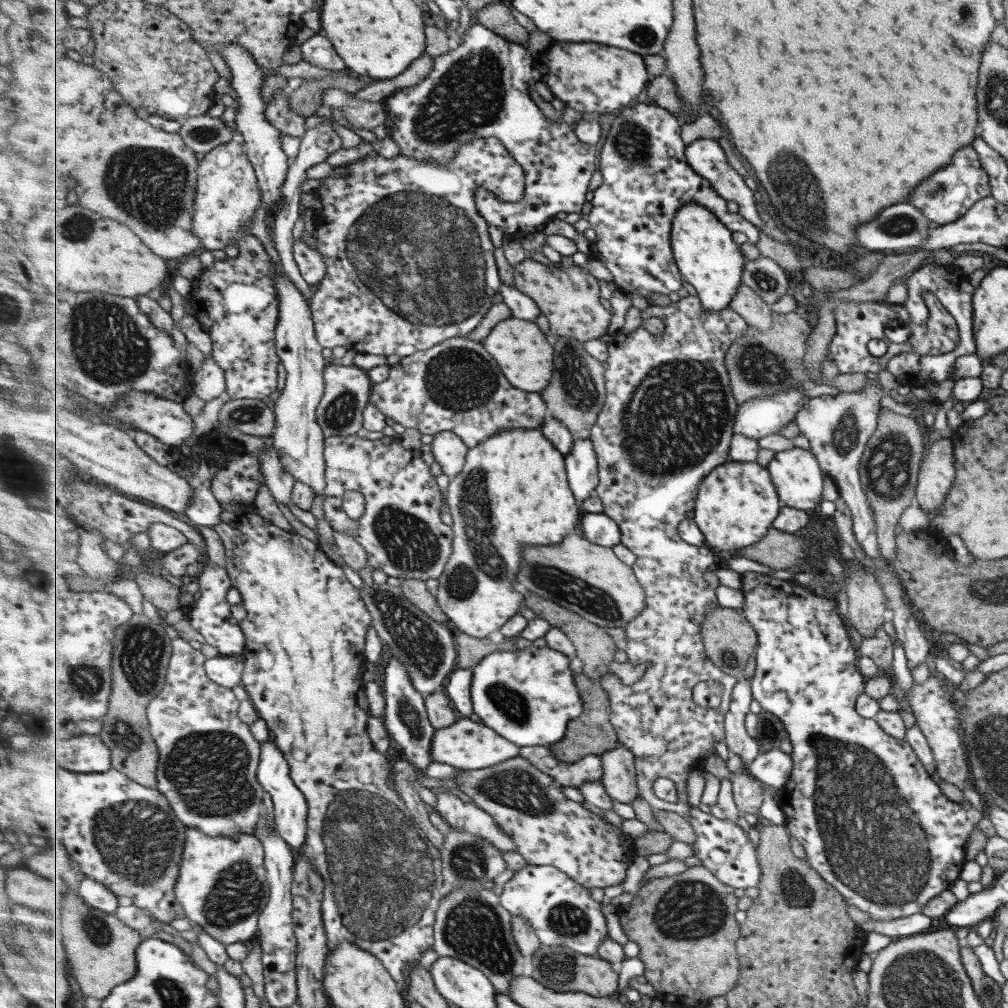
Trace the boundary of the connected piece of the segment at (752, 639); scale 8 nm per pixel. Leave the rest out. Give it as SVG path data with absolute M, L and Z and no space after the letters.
M716 608L705 616L702 636L709 659L725 673L732 677L743 677L743 670L747 668L751 656L758 649L758 634L756 628L749 622L744 613L739 614L731 608Z

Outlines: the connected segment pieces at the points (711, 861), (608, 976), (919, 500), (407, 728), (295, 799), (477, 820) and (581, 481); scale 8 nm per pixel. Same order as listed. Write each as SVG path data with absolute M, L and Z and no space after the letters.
M695 807L690 819L693 828L697 831L698 839L693 844L695 857L701 860L701 865L716 873L719 880L735 888L753 888L760 886L763 878L763 869L759 863L757 846L749 838L747 832L738 826L735 820L721 820L720 817L707 812L701 812Z
M541 945L532 958L533 978L557 992L588 992L596 997L619 993L617 968L599 956L582 955L565 946Z
M950 438L933 441L919 465L915 485L915 503L918 507L926 512L937 510L945 500L954 474L953 446Z
M394 657L385 668L383 688L386 708L382 719L385 726L402 748L402 757L417 766L421 772L425 772L435 762L432 758L432 744L436 736L436 728L428 716L424 694L413 684L413 678L409 676L408 669L405 669L405 666Z
M272 737L261 746L261 764L258 774L260 783L264 785L274 804L274 818L279 834L295 851L301 852L301 845L307 841L307 829L309 829L307 800L303 791L299 790L297 784L293 782L289 761Z
M445 791L437 793L436 798L435 811L449 822L452 830L467 831L481 836L481 839L487 839L503 851L517 851L517 843L511 835L479 805L469 804L455 793L449 794Z
M590 438L575 439L572 452L566 457L569 482L577 500L593 496L600 483L599 456Z

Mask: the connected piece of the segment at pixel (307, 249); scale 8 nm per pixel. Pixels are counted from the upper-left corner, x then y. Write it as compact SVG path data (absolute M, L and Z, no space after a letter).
M299 238L294 242L294 257L303 278L310 285L319 285L325 278L328 268L325 257L321 255L318 247L313 248L311 244Z

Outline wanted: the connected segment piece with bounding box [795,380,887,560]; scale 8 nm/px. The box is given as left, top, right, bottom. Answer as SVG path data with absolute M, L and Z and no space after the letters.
M875 380L869 381L867 386L863 386L863 390L859 390L859 392L841 392L841 394L837 395L819 395L814 397L805 404L805 408L798 412L795 418L802 434L809 440L810 450L815 453L816 460L820 462L820 466L824 469L825 474L833 479L837 487L838 496L843 499L851 513L851 532L857 544L859 544L859 548L861 548L865 556L873 560L880 558L876 540L876 526L871 505L869 505L869 501L867 501L867 497L863 493L861 483L859 483L857 468L859 460L861 460L861 454L863 454L864 449L867 447L867 440L869 440L876 428L876 418L880 409L879 399L885 394L887 394L887 391L876 383Z

